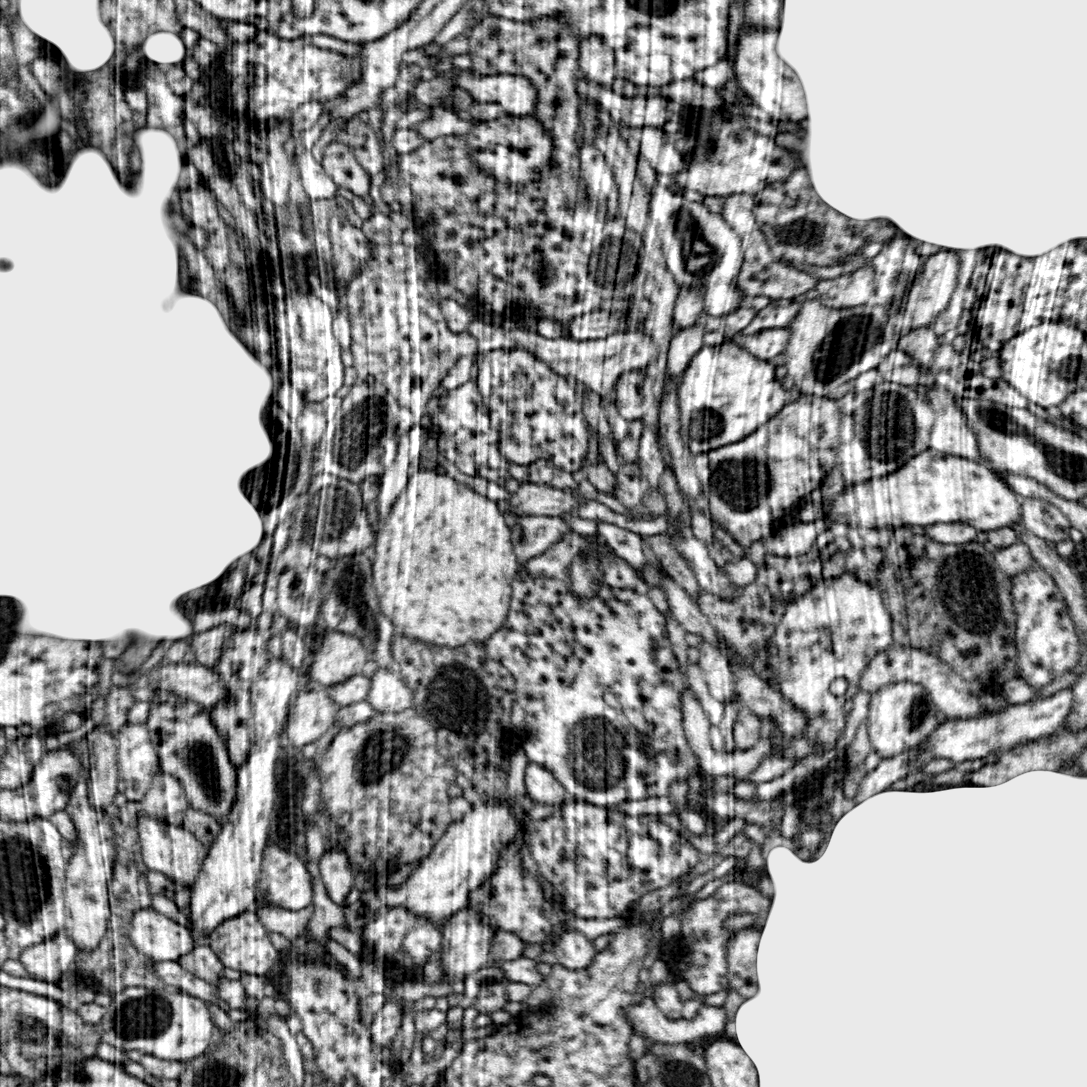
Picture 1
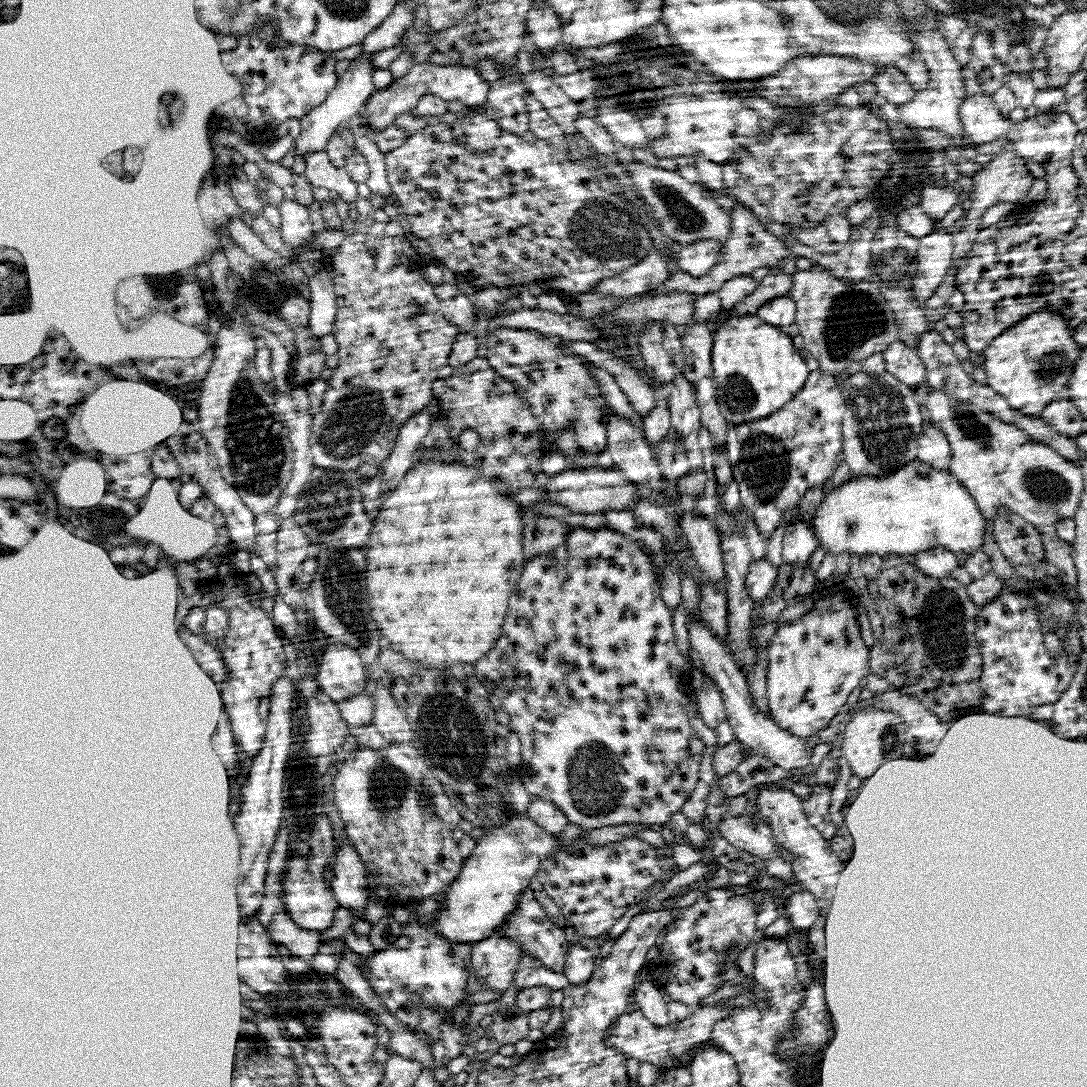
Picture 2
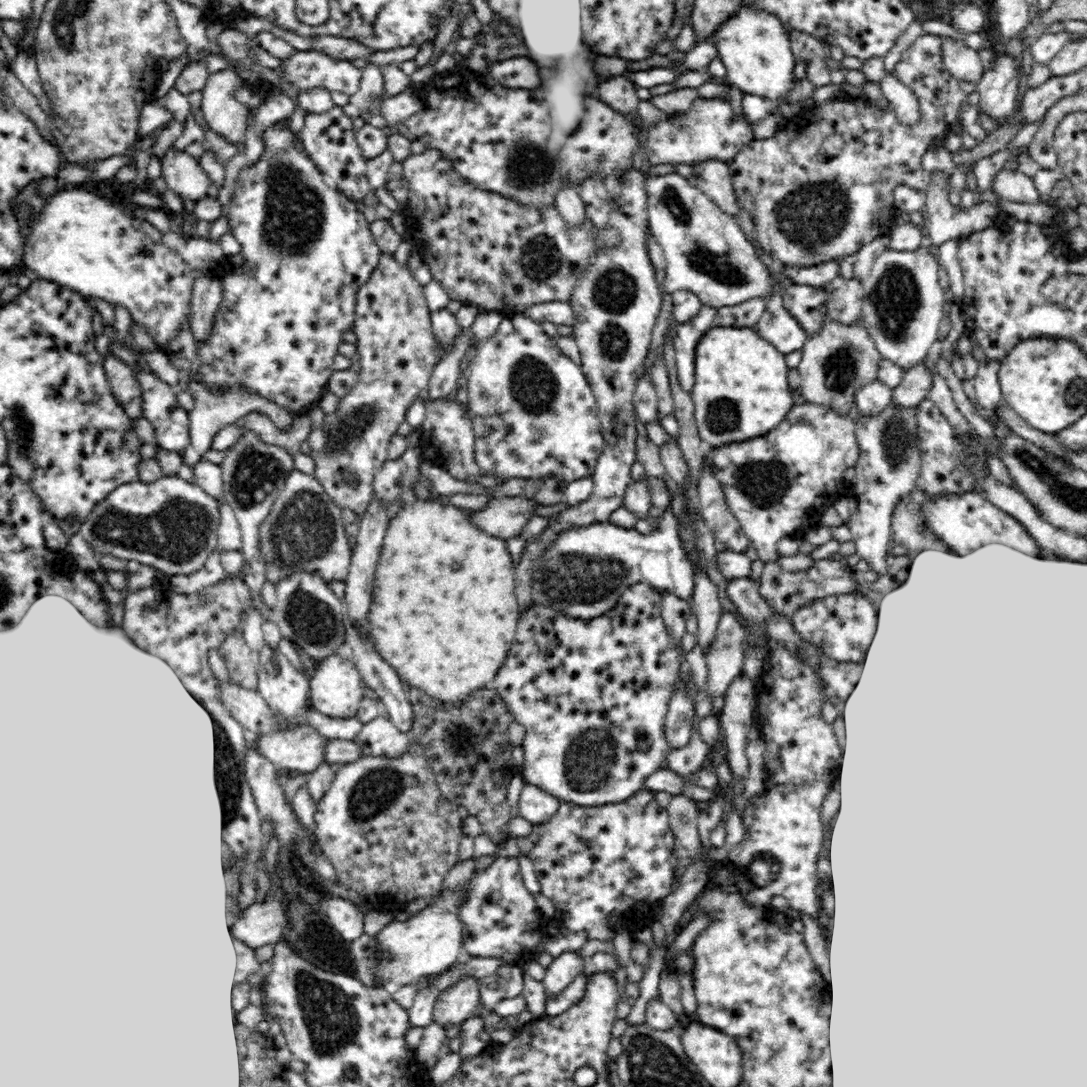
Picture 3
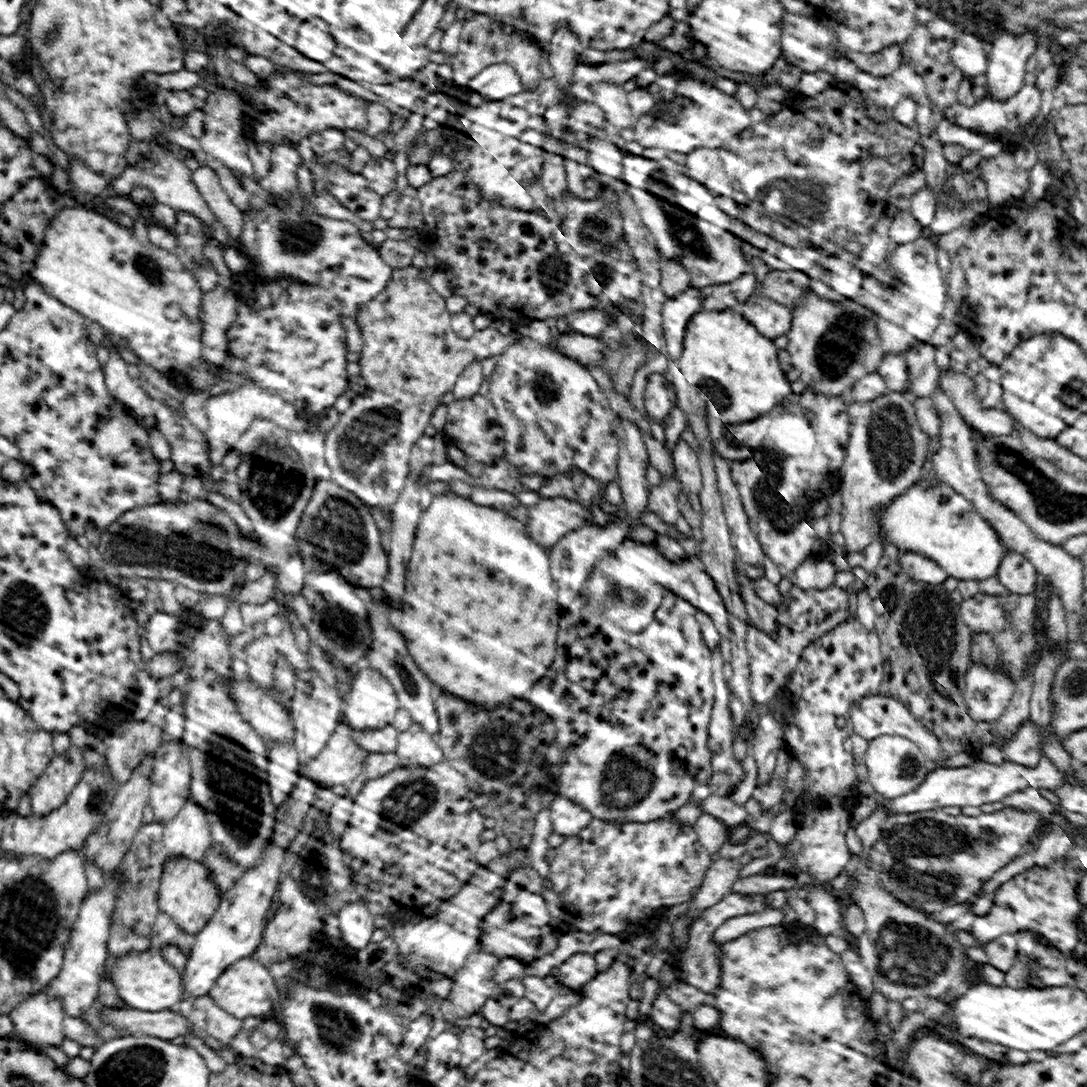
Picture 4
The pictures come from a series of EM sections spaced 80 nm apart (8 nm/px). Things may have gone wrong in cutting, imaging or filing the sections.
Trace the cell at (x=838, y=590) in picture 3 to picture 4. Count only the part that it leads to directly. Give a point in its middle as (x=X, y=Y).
(x=771, y=662)

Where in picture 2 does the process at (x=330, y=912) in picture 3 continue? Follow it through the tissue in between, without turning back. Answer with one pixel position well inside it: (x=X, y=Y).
(x=351, y=888)

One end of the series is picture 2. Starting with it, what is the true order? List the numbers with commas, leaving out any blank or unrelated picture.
2, 1, 4, 3

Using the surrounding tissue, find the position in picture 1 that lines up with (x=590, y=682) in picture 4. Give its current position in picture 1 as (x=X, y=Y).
(x=543, y=649)

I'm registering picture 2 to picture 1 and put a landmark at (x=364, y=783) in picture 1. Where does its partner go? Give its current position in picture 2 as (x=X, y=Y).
(x=373, y=817)

